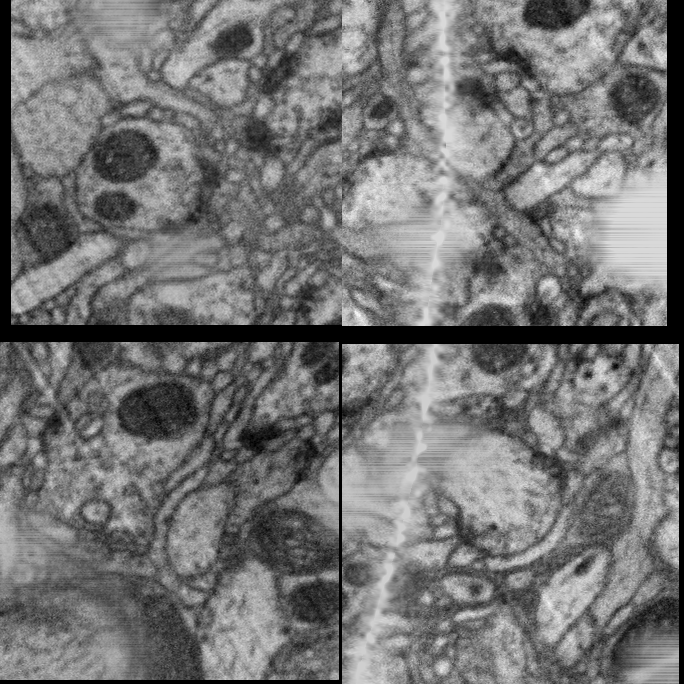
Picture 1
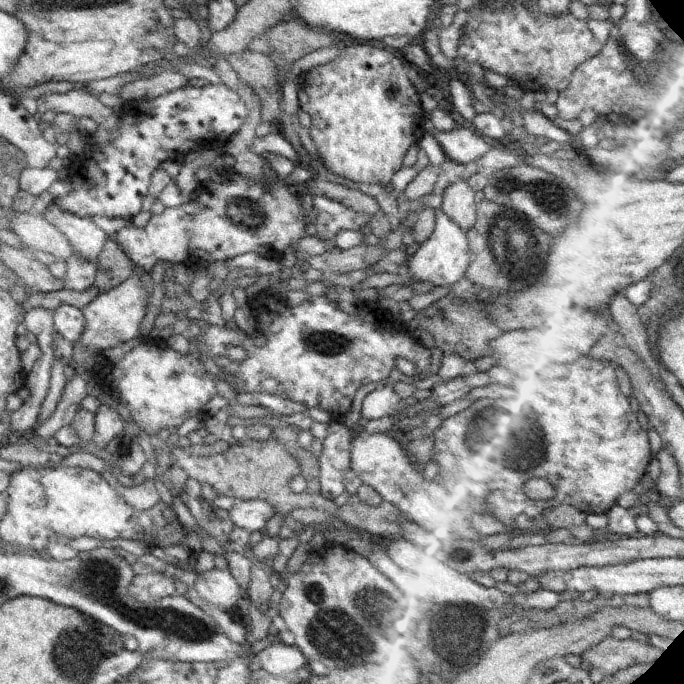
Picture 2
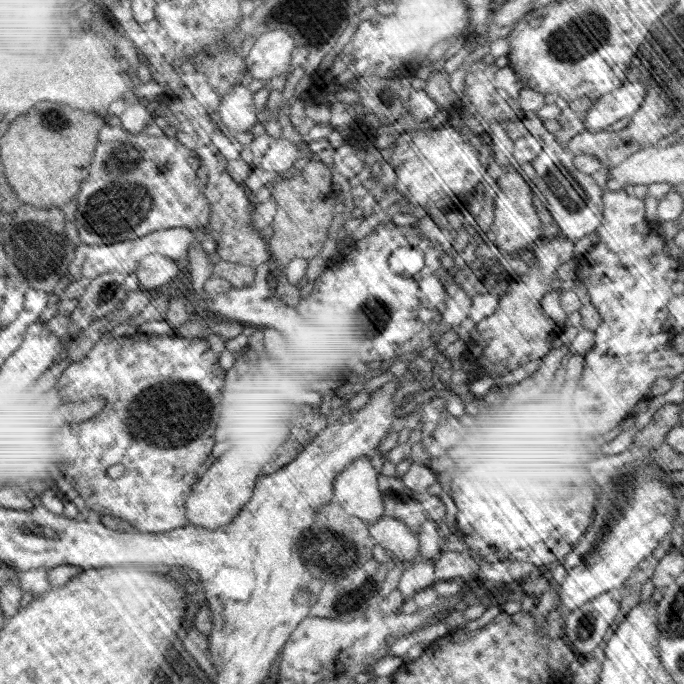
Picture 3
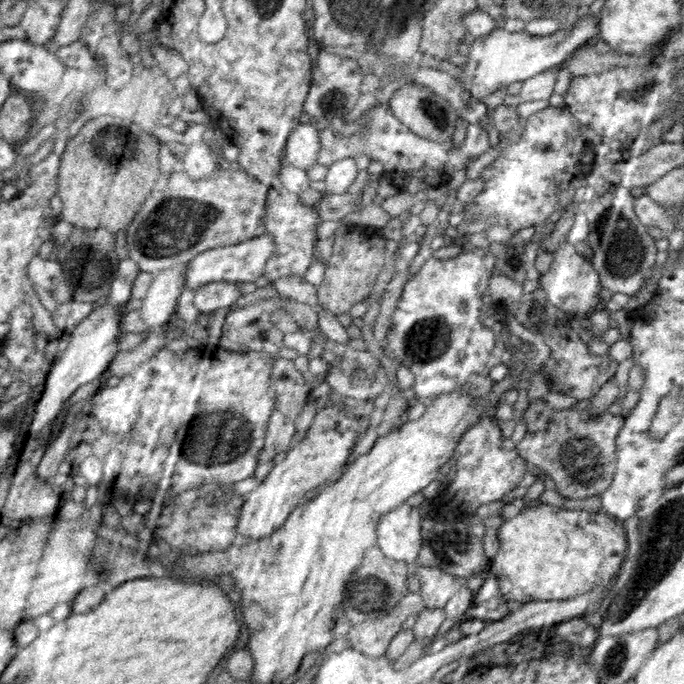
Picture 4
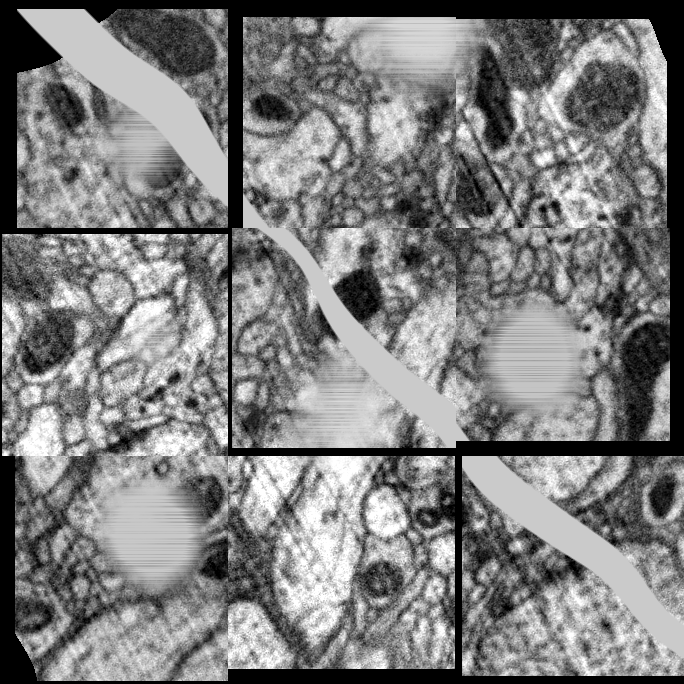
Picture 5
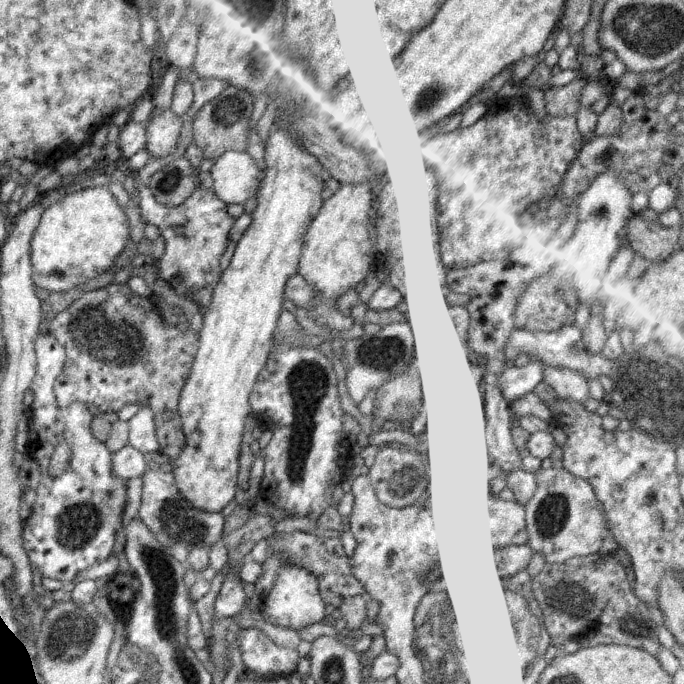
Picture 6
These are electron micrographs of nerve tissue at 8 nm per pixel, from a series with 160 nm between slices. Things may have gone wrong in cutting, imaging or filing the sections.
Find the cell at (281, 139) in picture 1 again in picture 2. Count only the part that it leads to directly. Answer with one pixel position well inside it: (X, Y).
(66, 501)

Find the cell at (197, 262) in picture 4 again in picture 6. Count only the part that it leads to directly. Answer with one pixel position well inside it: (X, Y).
(516, 382)

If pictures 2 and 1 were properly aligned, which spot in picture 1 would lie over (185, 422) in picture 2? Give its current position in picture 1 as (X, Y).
(362, 168)

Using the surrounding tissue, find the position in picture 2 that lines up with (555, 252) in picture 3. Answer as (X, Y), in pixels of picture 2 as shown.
(136, 238)

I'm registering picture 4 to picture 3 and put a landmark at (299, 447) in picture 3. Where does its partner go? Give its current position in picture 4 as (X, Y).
(337, 477)

